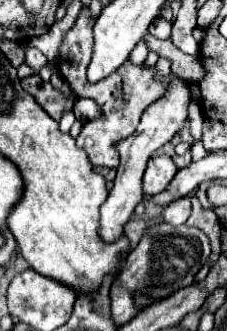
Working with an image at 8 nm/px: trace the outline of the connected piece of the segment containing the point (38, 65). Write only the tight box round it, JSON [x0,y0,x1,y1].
[25,48,47,72]

